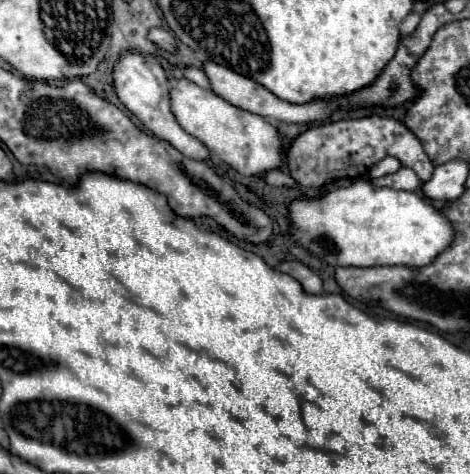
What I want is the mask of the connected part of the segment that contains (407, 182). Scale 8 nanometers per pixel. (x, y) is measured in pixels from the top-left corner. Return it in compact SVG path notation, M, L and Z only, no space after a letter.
M399 168L395 174L387 174L383 178L371 178L369 174L365 174L361 178L369 180L375 186L389 186L389 188L397 188L397 190L417 190L417 186L421 184L421 180L417 178L417 174L411 168Z

